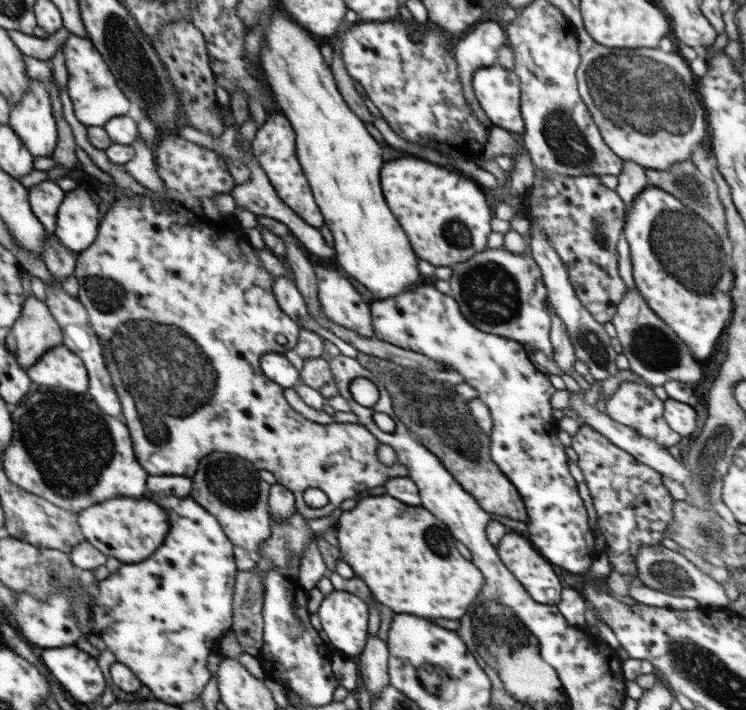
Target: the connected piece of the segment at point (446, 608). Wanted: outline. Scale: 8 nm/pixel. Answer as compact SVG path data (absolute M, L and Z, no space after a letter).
M392 496L364 498L354 510L344 512L337 520L336 536L344 562L368 584L374 598L398 614L414 614L422 618L448 618L458 620L472 604L484 586L484 576L472 561L460 555L454 536L442 520L434 518L428 510L406 506Z

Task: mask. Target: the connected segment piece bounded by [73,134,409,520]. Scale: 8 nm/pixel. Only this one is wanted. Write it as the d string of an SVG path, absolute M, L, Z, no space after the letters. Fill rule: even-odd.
M177 134L163 135L156 142L154 148L157 173L166 187L165 195L156 195L154 200L145 195L128 197L115 191L115 201L99 222L97 238L86 250L78 253L74 276L78 280L79 293L77 299L86 307L89 321L101 340L104 362L113 386L124 386L128 394L134 399L140 420L144 424L144 438L132 440L134 452L138 462L148 470L148 474L170 474L170 476L188 476L192 478L202 458L216 452L235 454L246 461L250 461L254 468L270 471L277 484L284 485L292 491L295 498L297 512L308 519L328 517L334 510L341 508L341 504L348 498L354 498L358 492L382 486L386 480L394 477L408 477L408 470L398 460L392 466L386 466L378 460L376 449L381 442L374 437L368 429L360 423L330 423L322 425L306 419L294 411L284 398L283 388L272 382L261 369L261 356L268 352L285 354L293 349L298 342L301 327L295 323L281 308L276 300L273 284L275 276L264 269L255 248L248 242L246 231L236 221L233 214L223 213L214 203L217 194L231 194L235 187L235 180L228 170L224 157L205 146L194 144ZM308 488L320 488L328 497L328 504L323 508L310 508L304 502L303 495Z

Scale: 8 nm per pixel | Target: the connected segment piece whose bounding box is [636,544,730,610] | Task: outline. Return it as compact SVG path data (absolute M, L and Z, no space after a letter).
M646 545L638 549L636 567L638 579L648 588L660 590L670 596L688 596L694 598L700 607L714 608L715 610L728 609L730 602L724 587L706 573L696 568L695 564L678 551L670 550L660 545Z

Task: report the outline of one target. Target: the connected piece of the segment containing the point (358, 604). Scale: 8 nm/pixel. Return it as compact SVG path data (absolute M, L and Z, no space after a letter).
M348 591L327 594L318 609L330 645L349 656L360 656L368 633L368 606Z

